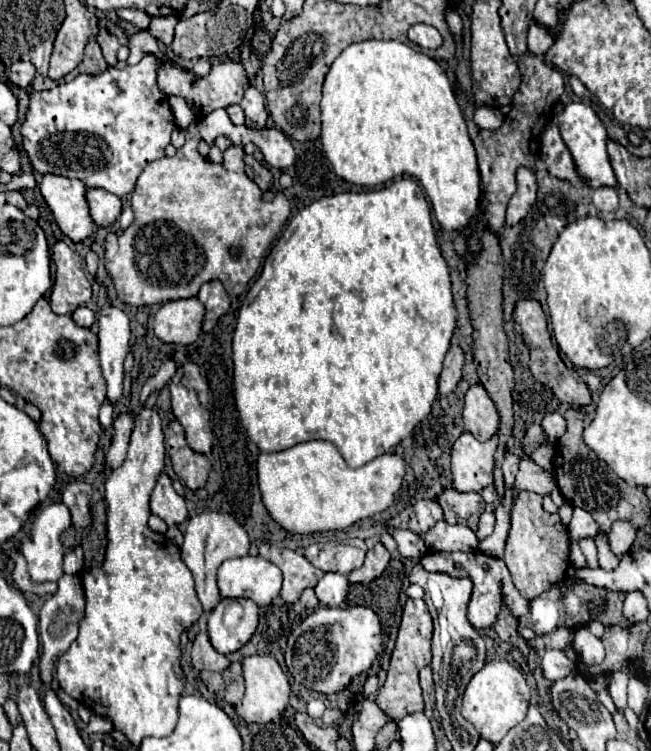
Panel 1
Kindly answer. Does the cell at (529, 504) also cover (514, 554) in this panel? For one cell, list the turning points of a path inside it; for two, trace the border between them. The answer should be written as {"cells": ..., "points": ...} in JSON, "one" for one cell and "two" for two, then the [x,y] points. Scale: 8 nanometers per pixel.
{"cells":"one","points":[[525,513]]}

